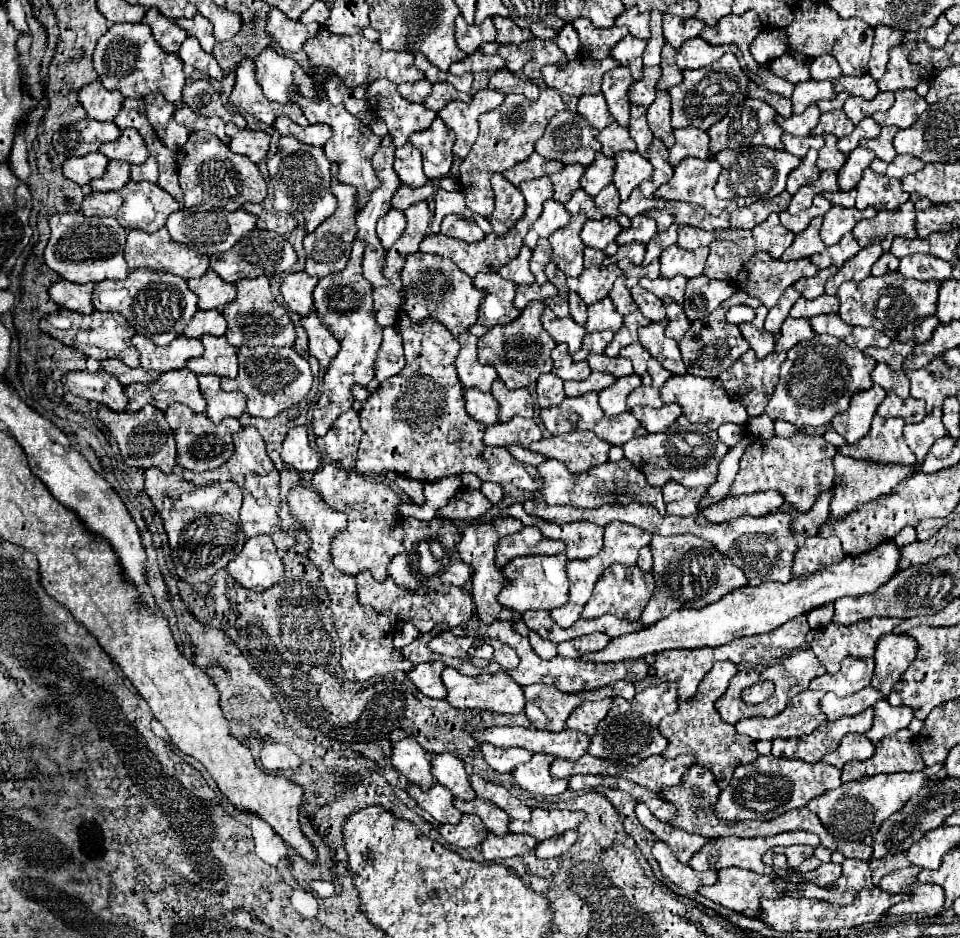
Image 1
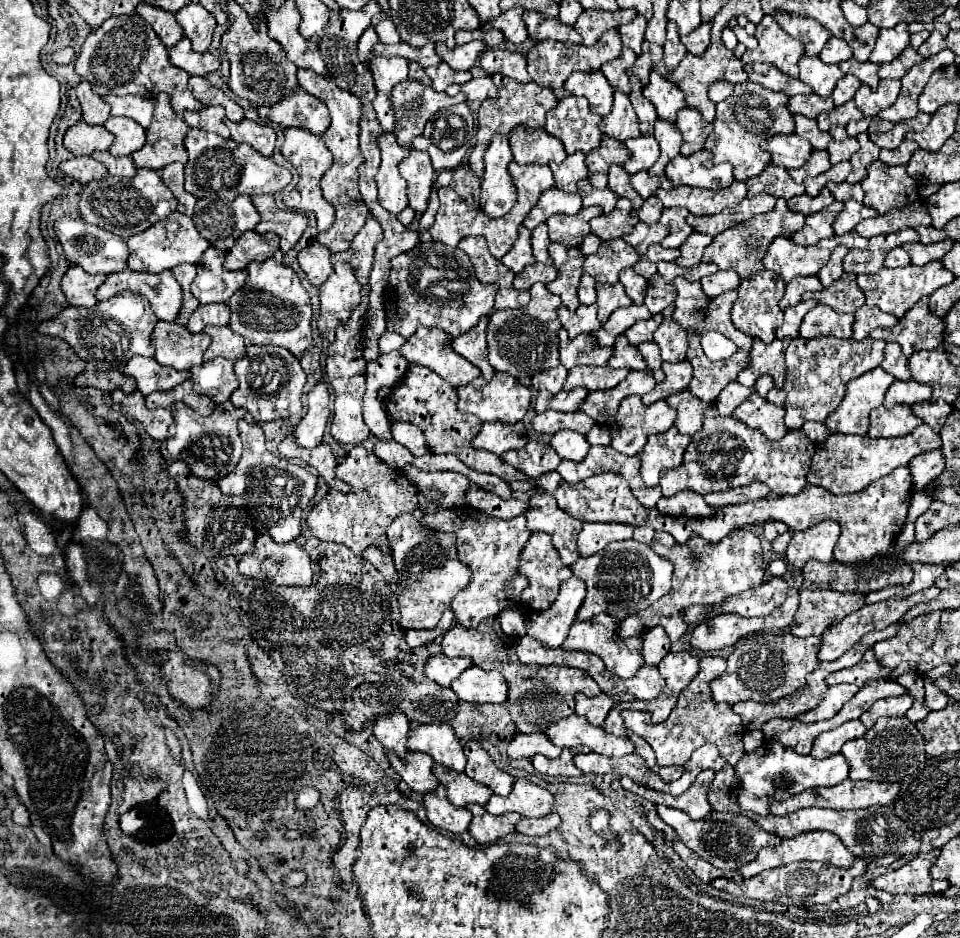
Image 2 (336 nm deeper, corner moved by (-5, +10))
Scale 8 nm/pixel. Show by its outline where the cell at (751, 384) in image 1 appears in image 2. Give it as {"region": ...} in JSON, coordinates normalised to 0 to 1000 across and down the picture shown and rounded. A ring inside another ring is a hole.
{"region":[[[784,360],[784,371],[782,371],[782,386],[778,392],[774,392],[768,401],[768,407],[784,414],[789,403],[793,403],[795,399],[801,399],[805,403],[805,409],[809,416],[814,416],[818,412],[818,399],[820,399],[820,390],[818,390],[818,373],[822,369],[822,360],[807,360],[803,367],[795,367],[791,360]]]}

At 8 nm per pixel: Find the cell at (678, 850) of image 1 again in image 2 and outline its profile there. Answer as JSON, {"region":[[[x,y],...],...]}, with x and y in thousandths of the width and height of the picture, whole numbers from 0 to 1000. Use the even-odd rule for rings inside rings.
{"region":[[[686,857],[684,859],[684,868],[689,870],[689,874],[699,881],[707,896],[720,904],[724,910],[728,910],[732,917],[741,919],[743,923],[751,925],[751,928],[768,928],[772,923],[776,923],[778,919],[782,919],[791,904],[795,902],[807,902],[809,898],[814,898],[814,893],[793,885],[784,874],[772,870],[772,868],[759,868],[759,866],[739,866],[732,874],[720,874],[714,866],[705,864],[705,861],[697,861]]]}

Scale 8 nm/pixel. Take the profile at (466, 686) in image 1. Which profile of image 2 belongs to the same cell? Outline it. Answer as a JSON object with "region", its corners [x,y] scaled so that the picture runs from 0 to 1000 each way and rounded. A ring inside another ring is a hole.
{"region":[[[497,710],[486,712],[472,729],[470,736],[484,748],[528,748],[530,731],[518,716],[505,716]]]}

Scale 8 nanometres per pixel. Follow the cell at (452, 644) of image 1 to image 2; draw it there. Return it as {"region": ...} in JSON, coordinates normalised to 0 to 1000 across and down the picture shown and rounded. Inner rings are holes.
{"region":[[[509,659],[501,663],[497,672],[484,672],[480,665],[476,665],[461,676],[459,689],[461,689],[461,697],[470,701],[486,699],[493,704],[493,710],[503,712],[503,714],[518,714],[524,719],[524,723],[530,729],[528,753],[539,774],[539,780],[545,780],[545,783],[566,780],[574,772],[595,763],[599,757],[597,742],[601,738],[614,744],[626,740],[622,727],[607,714],[586,712],[586,710],[555,710],[555,708],[547,710],[543,708],[541,701],[534,697],[534,680],[522,672],[518,659]]]}

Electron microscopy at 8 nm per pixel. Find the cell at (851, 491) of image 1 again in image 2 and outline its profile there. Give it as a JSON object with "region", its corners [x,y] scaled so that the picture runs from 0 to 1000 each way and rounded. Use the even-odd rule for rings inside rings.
{"region":[[[959,452],[953,461],[939,467],[907,467],[907,465],[880,465],[868,463],[857,473],[851,475],[847,495],[843,499],[843,514],[849,518],[857,518],[868,527],[884,527],[899,522],[905,514],[911,514],[936,497],[945,497],[955,484],[980,478],[980,467],[968,454]]]}

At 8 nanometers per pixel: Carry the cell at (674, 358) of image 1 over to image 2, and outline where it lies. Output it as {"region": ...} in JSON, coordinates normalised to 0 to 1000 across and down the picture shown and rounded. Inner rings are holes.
{"region":[[[701,326],[691,330],[691,343],[689,348],[682,352],[682,365],[689,371],[689,382],[695,386],[709,386],[714,384],[714,375],[716,375],[716,354],[705,348],[705,343],[699,339],[701,335]]]}

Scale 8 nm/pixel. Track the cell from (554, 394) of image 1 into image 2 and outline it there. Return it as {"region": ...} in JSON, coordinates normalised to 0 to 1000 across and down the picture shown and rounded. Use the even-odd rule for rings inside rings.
{"region":[[[582,388],[576,394],[566,394],[564,399],[557,399],[553,405],[553,412],[557,416],[572,416],[574,420],[580,420],[586,416],[589,403],[591,403],[591,394],[589,394],[589,390]]]}

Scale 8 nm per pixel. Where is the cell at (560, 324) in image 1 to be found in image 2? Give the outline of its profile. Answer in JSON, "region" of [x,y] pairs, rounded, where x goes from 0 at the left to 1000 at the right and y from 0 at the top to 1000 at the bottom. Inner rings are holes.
{"region":[[[584,326],[580,330],[582,341],[586,350],[593,354],[593,358],[603,358],[603,356],[614,356],[618,352],[624,352],[626,345],[622,343],[622,326],[603,326],[599,333],[591,330]]]}

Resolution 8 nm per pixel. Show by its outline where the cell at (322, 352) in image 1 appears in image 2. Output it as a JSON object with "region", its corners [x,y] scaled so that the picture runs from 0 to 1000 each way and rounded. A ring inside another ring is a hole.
{"region":[[[351,279],[347,284],[347,292],[332,307],[334,318],[334,337],[332,337],[332,354],[339,362],[349,362],[349,350],[364,341],[366,330],[376,322],[372,296],[368,292],[368,284],[359,284],[359,279]]]}

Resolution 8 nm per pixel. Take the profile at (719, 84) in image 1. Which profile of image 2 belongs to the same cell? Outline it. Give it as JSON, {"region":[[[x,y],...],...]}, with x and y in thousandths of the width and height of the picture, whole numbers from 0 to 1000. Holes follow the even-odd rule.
{"region":[[[751,43],[751,47],[747,47],[747,49],[741,47],[741,49],[734,53],[734,58],[730,58],[730,60],[716,58],[716,60],[709,64],[709,68],[701,75],[701,79],[695,81],[695,85],[699,85],[701,90],[705,90],[705,92],[711,96],[714,109],[716,109],[718,115],[726,117],[726,119],[734,126],[734,130],[743,130],[743,126],[745,126],[745,113],[743,113],[743,109],[739,107],[739,92],[745,90],[745,87],[749,87],[749,85],[759,85],[759,87],[764,87],[764,90],[772,90],[772,87],[778,87],[780,81],[778,81],[778,77],[776,77],[776,68],[772,66],[772,62],[768,62],[768,60],[764,58],[764,53],[755,51],[755,47],[753,47],[753,43]]]}

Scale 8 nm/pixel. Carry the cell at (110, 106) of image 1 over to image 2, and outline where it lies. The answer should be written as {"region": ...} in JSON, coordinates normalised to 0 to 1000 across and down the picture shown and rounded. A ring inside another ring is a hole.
{"region":[[[84,87],[80,92],[80,104],[84,109],[84,117],[86,117],[86,128],[91,132],[107,132],[114,126],[114,111],[107,109],[105,102],[101,102],[93,87]]]}

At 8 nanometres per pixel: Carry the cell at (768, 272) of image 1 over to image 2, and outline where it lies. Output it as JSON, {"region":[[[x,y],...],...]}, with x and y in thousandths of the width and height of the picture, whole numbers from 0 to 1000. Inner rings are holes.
{"region":[[[807,254],[795,275],[795,284],[822,303],[830,294],[847,294],[864,279],[864,267],[832,262],[824,254]]]}

